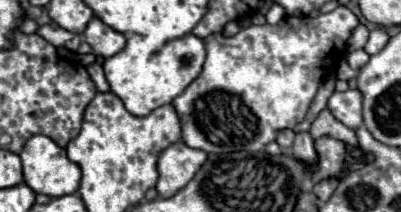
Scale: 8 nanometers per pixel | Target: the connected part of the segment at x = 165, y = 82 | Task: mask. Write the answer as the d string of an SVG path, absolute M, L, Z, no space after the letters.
M137 35L127 37L127 45L113 57L107 57L103 63L105 77L111 85L111 91L123 101L125 109L133 115L149 115L153 109L171 103L177 95L189 87L193 79L203 71L205 63L205 43L195 35L185 35L181 39L167 41L159 51L139 49Z

